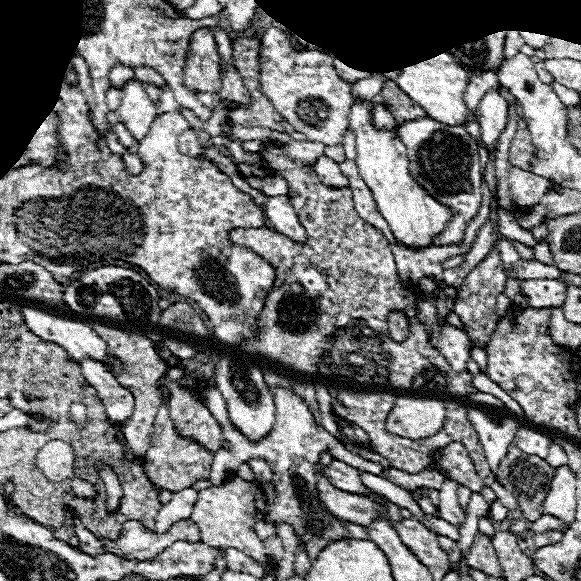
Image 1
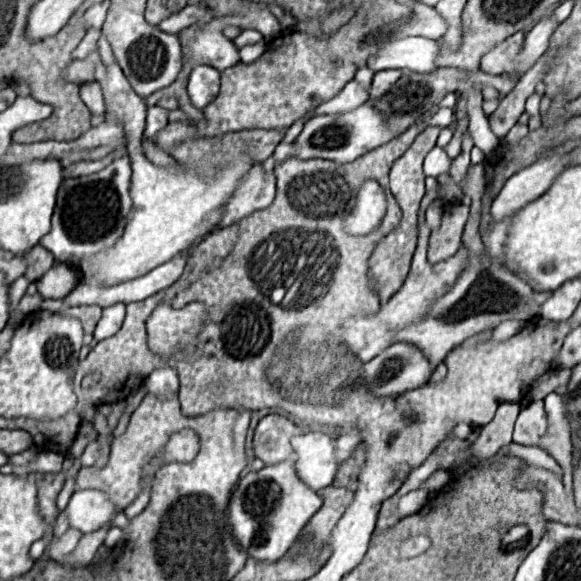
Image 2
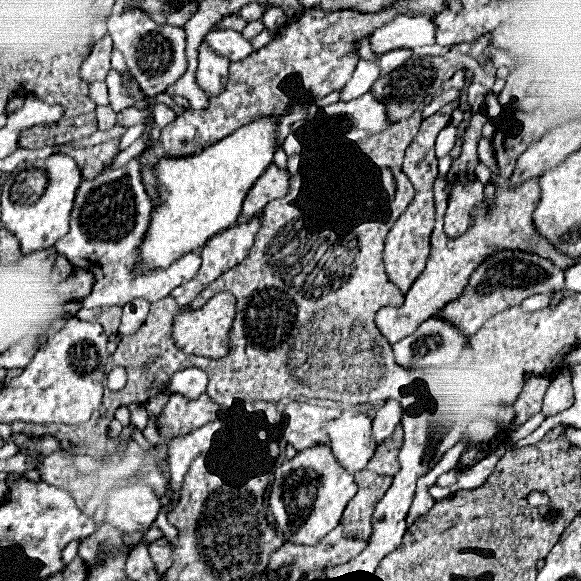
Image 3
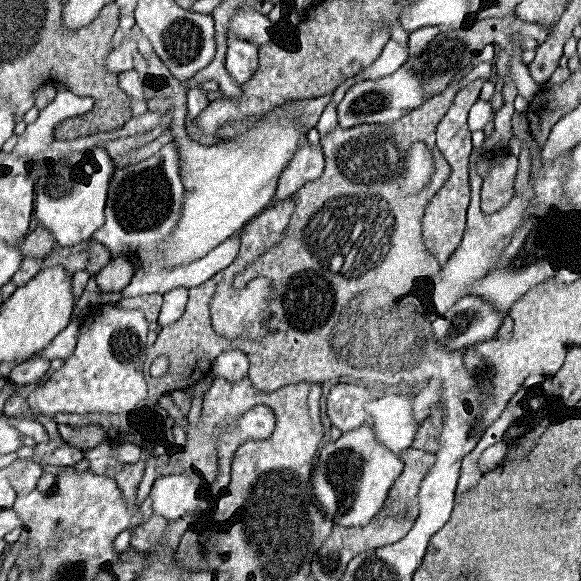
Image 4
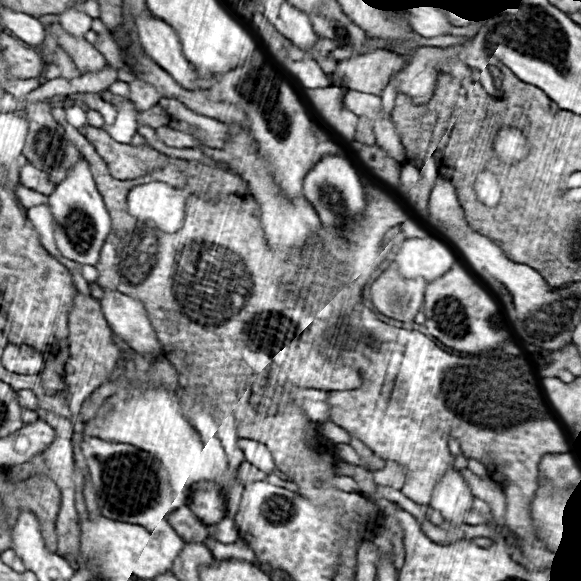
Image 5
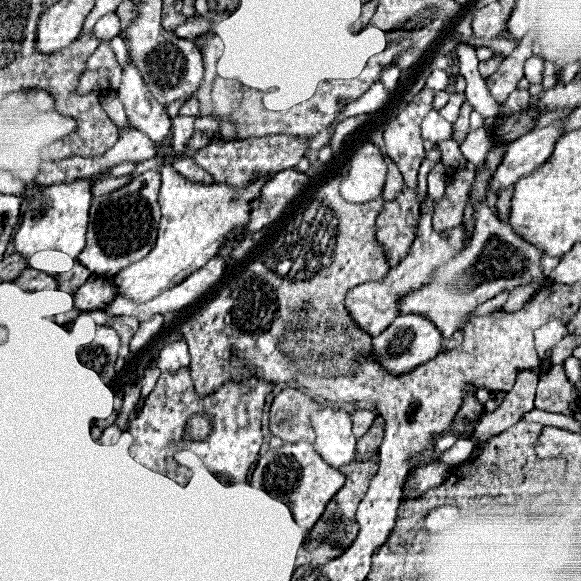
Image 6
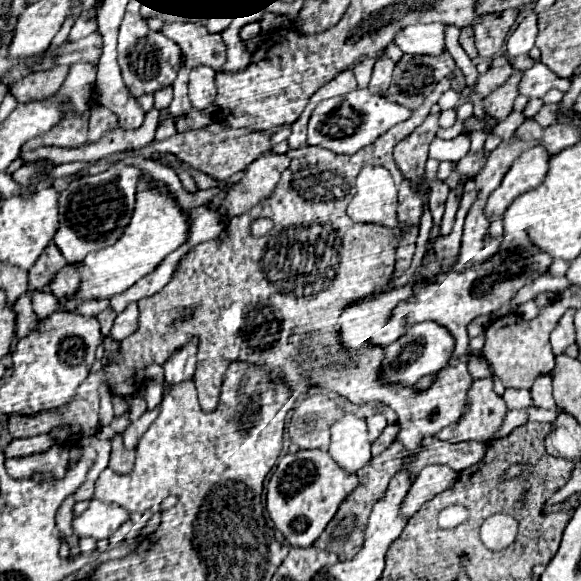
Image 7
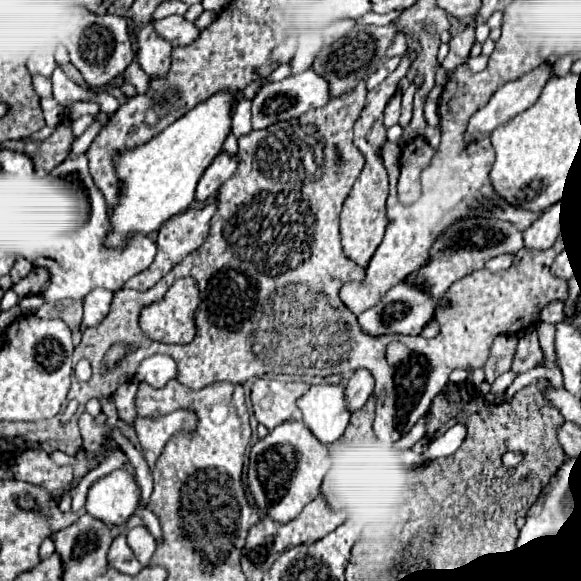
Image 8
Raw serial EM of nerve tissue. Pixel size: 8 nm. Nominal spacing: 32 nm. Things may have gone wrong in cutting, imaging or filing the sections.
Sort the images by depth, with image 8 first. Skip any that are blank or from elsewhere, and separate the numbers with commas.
8, 3, 4, 2, 6, 5, 7, 1

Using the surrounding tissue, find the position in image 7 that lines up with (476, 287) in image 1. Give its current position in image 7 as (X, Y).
(207, 155)

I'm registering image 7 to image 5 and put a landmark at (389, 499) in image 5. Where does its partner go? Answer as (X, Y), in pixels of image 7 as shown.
(95, 459)

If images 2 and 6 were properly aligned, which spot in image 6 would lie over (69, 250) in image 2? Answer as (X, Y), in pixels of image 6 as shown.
(104, 267)

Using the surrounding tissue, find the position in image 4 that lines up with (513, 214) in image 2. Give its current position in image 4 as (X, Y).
(562, 159)

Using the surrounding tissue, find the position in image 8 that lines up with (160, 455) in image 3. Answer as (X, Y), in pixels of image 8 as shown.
(132, 443)

